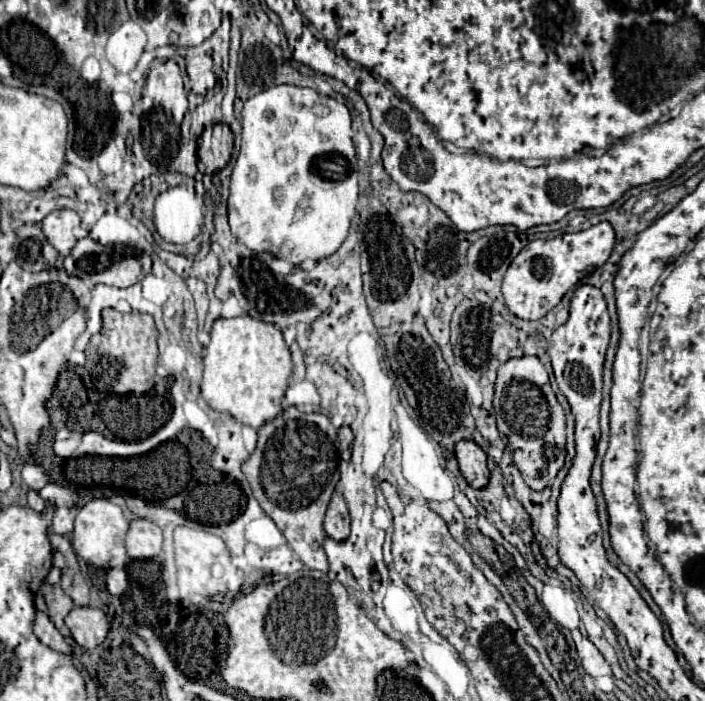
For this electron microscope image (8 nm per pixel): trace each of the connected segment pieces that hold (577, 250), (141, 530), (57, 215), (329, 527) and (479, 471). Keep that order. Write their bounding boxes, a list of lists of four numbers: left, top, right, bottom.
[[503,222,615,320],[125,518,163,560],[43,210,79,256],[325,490,349,540],[455,440,491,488]]

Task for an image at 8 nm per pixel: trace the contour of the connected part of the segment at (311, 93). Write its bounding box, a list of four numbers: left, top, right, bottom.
[229,86,359,264]

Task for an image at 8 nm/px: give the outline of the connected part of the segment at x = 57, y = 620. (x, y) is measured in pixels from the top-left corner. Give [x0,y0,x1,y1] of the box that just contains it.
[41,584,75,638]

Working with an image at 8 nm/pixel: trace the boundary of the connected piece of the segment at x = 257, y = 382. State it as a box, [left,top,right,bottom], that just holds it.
[201,318,291,428]

